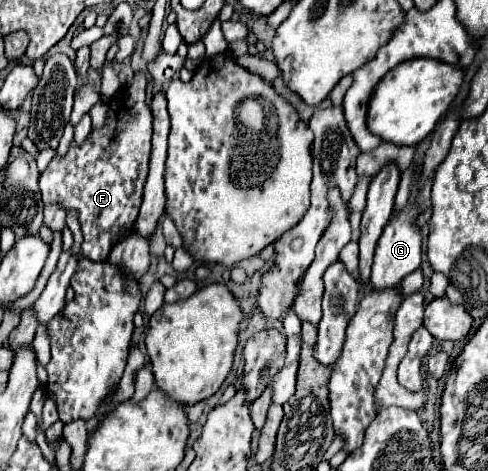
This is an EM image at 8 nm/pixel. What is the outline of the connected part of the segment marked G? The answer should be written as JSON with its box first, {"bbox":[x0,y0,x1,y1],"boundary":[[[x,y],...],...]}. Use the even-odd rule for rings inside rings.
{"bbox":[371,204,421,290],"boundary":[[[407,204],[405,210],[397,216],[391,216],[389,224],[385,226],[383,236],[375,250],[375,262],[373,262],[373,270],[371,270],[371,288],[373,290],[397,288],[407,274],[411,274],[419,268],[419,264],[421,264],[421,232],[415,226],[415,218],[417,218],[417,208]]]}

